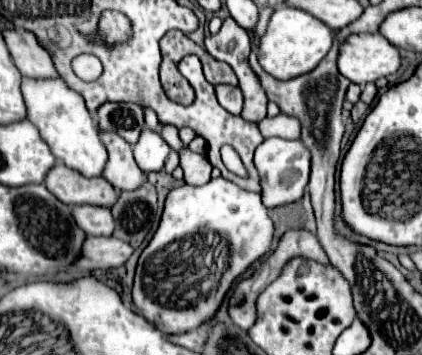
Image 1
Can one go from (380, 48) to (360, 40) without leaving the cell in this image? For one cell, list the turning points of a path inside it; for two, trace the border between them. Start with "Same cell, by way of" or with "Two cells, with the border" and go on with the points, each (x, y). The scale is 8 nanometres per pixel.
Same cell, by way of (370, 45)

